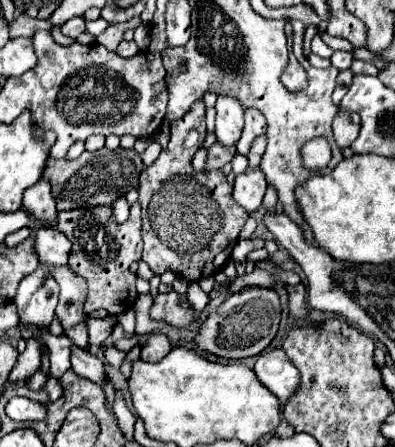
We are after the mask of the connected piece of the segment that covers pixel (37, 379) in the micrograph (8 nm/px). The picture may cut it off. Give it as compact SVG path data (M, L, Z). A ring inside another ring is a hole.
M38 368L34 375L29 377L26 387L34 391L39 390L44 386L48 379L49 376L46 375L40 368Z

